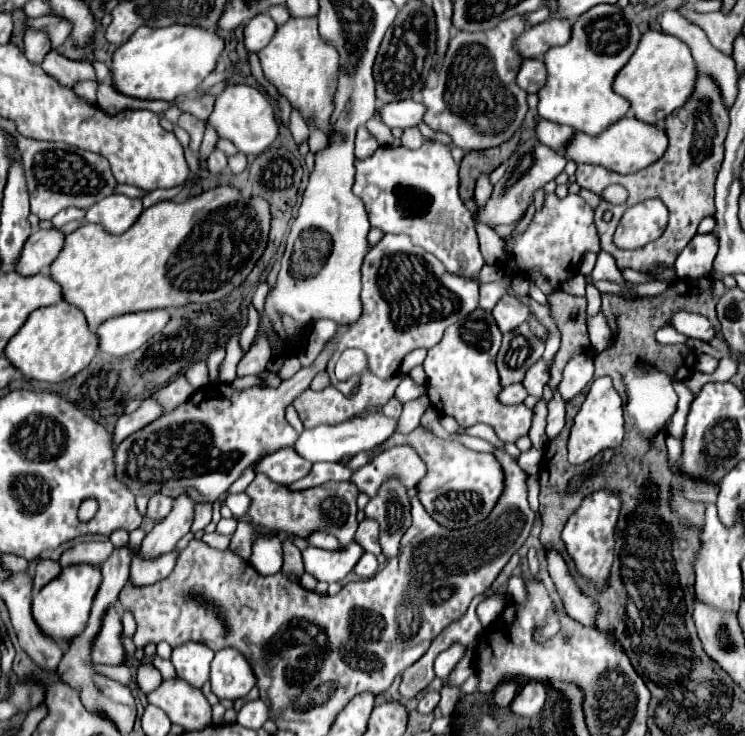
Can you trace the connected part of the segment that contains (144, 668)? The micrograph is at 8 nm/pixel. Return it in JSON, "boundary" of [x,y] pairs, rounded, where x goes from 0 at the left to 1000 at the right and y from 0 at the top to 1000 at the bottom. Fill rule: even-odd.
{"boundary":[[[191,902],[183,913],[183,924],[185,924],[185,932],[191,935],[191,940],[196,940],[196,943],[207,940],[217,929],[217,918],[204,902]]]}

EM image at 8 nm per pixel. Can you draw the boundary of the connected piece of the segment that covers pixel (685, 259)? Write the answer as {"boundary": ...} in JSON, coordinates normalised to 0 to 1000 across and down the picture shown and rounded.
{"boundary":[[[934,318],[905,356],[910,378],[937,378],[956,370],[956,356],[964,342],[964,323],[958,318]]]}

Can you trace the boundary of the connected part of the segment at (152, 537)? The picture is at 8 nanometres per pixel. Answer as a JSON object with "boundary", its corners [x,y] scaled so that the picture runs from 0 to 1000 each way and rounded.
{"boundary":[[[236,677],[231,696],[212,709],[191,734],[185,755],[196,761],[207,761],[223,750],[228,750],[236,736],[255,723],[260,704],[260,682],[255,677]]]}

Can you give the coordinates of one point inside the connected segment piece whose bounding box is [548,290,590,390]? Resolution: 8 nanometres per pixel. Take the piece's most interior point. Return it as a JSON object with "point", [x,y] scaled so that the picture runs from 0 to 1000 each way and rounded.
{"point":[765,424]}

